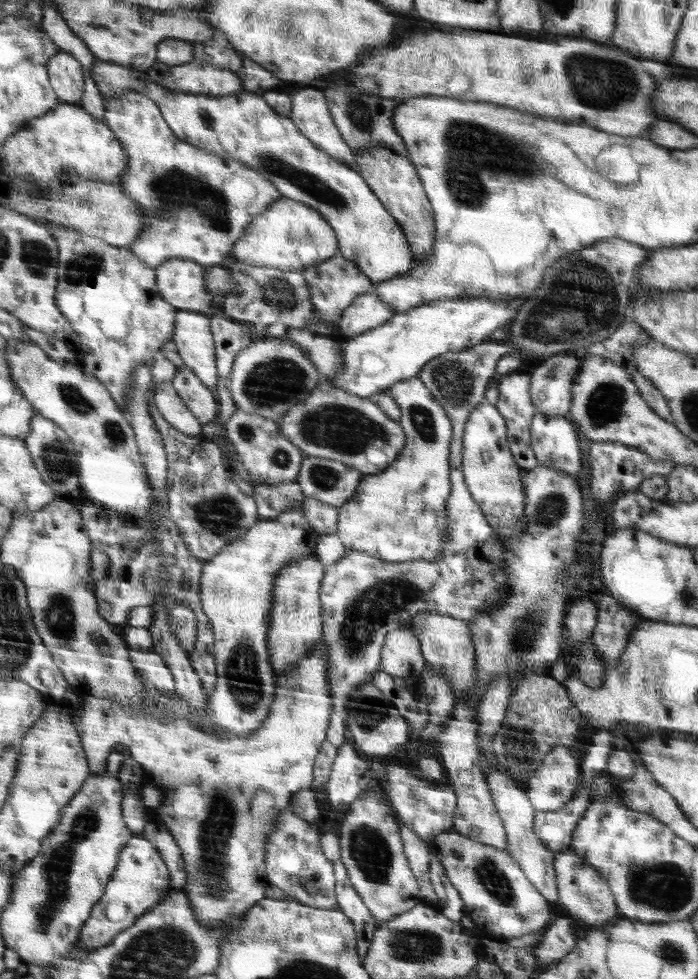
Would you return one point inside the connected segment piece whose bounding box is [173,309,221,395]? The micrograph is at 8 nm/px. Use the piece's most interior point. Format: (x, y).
(194, 336)

